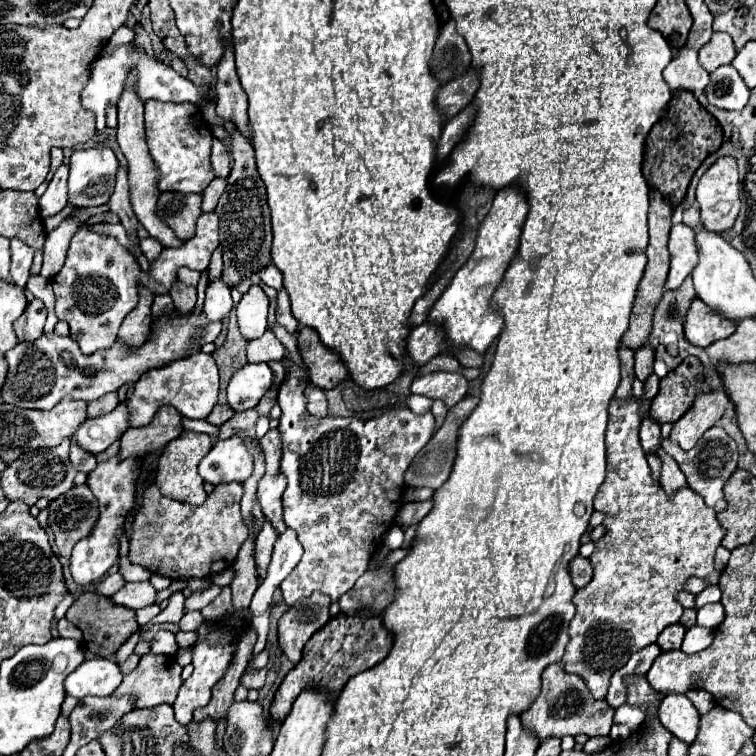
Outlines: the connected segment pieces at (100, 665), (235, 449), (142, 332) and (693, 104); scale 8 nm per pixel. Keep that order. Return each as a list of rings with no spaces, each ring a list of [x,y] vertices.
[[[85,660],[65,678],[65,692],[75,698],[109,696],[117,688],[117,684],[121,684],[121,680],[123,674],[113,660]]]
[[[237,436],[217,440],[211,452],[199,462],[199,476],[211,484],[245,482],[253,472],[253,460]]]
[[[139,288],[139,304],[137,308],[123,320],[119,330],[119,340],[129,348],[139,348],[147,342],[151,330],[151,304],[153,296],[147,288]]]
[[[675,92],[669,102],[667,116],[647,136],[643,162],[643,176],[647,184],[653,190],[661,192],[673,208],[679,206],[685,200],[685,192],[695,170],[709,154],[719,150],[721,136],[723,130],[719,128],[717,120],[695,100],[691,92]]]

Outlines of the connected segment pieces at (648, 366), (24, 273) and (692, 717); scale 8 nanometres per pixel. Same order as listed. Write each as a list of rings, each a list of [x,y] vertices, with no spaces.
[[[643,346],[635,352],[635,376],[637,376],[637,380],[645,382],[653,374],[653,360],[655,360],[655,354],[653,354],[651,346]]]
[[[17,238],[11,240],[11,278],[15,284],[25,286],[29,276],[31,276],[31,264],[33,264],[33,250],[25,244],[19,242]]]
[[[683,694],[665,696],[659,704],[659,720],[681,742],[691,744],[699,732],[699,712]]]

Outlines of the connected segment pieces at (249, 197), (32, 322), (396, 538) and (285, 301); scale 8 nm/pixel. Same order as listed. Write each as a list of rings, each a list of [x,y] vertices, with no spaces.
[[[231,126],[231,158],[233,168],[227,178],[227,188],[219,198],[215,214],[219,216],[219,242],[223,248],[223,274],[227,286],[237,286],[245,278],[259,274],[271,262],[271,216],[267,206],[265,184],[255,168],[251,142],[241,130]]]
[[[31,300],[25,312],[13,322],[13,330],[19,340],[37,340],[43,336],[43,324],[47,318],[47,310],[41,300]]]
[[[391,526],[385,534],[383,534],[383,544],[387,546],[387,548],[401,548],[401,544],[403,544],[403,530],[399,528],[399,526]]]
[[[279,290],[279,298],[277,298],[277,322],[289,332],[289,334],[295,334],[295,330],[299,328],[299,322],[297,318],[291,314],[291,306],[289,306],[289,296],[283,290]]]

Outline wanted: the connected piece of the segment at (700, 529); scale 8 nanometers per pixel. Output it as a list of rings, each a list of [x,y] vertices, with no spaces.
[[[613,400],[609,404],[609,426],[605,434],[607,478],[595,496],[595,510],[605,514],[603,526],[607,528],[607,534],[597,542],[597,550],[589,558],[595,568],[593,580],[585,588],[579,588],[573,596],[577,612],[569,626],[571,640],[563,656],[565,672],[581,676],[595,700],[605,700],[611,676],[627,664],[631,654],[655,642],[665,626],[679,622],[683,606],[675,600],[675,596],[683,590],[689,576],[699,576],[713,586],[721,576],[713,566],[713,556],[725,536],[725,530],[717,522],[713,508],[707,508],[703,498],[691,492],[691,488],[683,488],[669,498],[663,488],[651,480],[651,470],[639,442],[639,424],[641,420],[635,412],[635,400],[629,400],[627,404]]]

